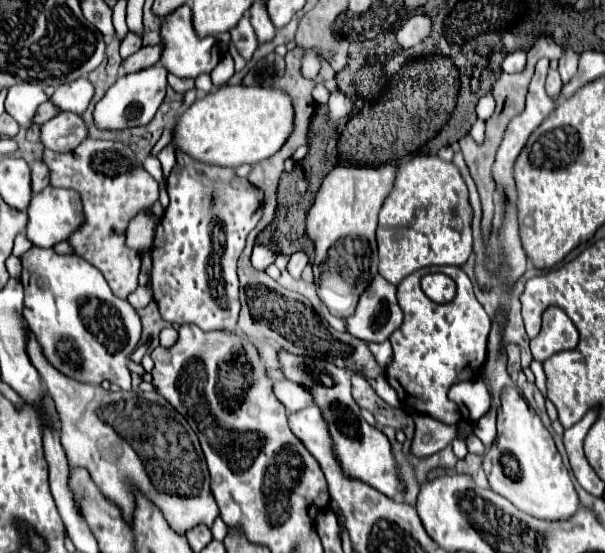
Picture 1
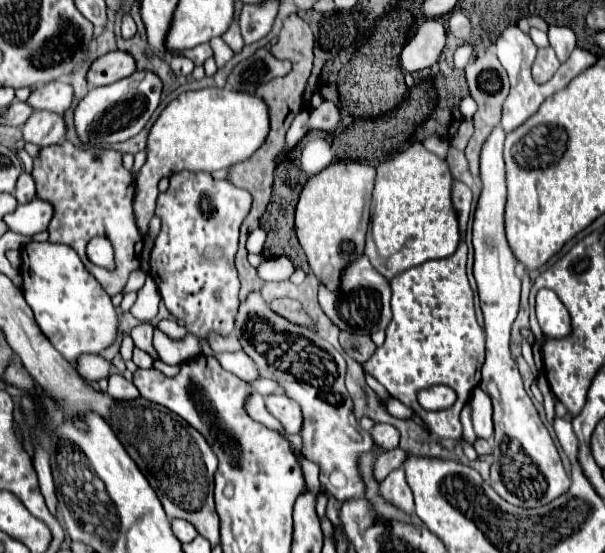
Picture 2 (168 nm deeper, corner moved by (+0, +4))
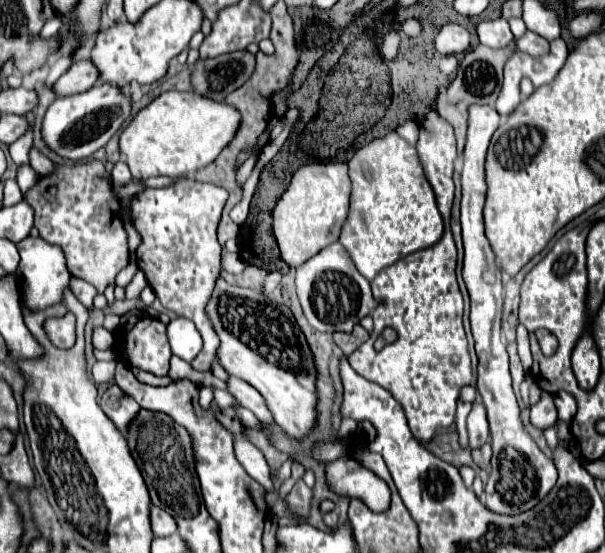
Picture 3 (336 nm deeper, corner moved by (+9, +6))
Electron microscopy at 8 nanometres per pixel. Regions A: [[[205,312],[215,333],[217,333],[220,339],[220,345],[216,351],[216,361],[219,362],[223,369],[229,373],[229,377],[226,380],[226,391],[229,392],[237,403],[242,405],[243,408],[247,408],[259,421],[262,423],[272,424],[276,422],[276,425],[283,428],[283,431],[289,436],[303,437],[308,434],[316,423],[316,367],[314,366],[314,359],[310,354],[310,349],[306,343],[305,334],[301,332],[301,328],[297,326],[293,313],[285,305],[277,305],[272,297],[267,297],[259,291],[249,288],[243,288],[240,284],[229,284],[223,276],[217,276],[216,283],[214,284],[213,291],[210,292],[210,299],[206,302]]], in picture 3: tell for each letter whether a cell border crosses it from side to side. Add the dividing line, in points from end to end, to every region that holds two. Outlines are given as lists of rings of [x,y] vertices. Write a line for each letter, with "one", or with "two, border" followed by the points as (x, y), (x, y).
A: two, border (229, 376), (233, 375), (248, 382), (261, 395), (274, 421)

